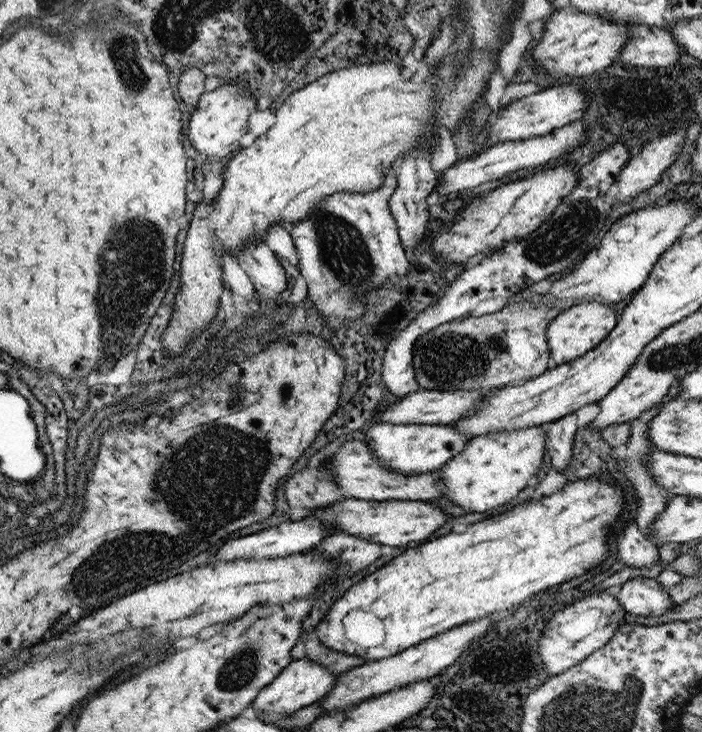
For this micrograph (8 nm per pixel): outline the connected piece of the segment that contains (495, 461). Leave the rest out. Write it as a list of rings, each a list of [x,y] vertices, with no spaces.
[[[544,422],[511,432],[481,434],[467,442],[464,450],[439,470],[443,493],[441,498],[468,510],[468,514],[494,510],[516,498],[518,492],[528,486],[528,481],[536,477],[541,468],[546,450],[545,431],[550,423]]]

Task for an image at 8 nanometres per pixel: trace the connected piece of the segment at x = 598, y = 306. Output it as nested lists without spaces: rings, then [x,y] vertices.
[[[596,301],[572,304],[564,312],[560,312],[546,328],[550,357],[558,365],[566,364],[584,356],[586,352],[596,348],[618,324],[618,316],[608,304]]]

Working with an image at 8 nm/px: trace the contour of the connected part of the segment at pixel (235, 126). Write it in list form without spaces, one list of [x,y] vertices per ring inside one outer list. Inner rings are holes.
[[[240,80],[226,82],[214,91],[206,91],[188,120],[188,140],[196,152],[207,158],[225,158],[240,146],[240,137],[248,132],[248,118],[257,105],[249,95],[239,90],[238,83]]]

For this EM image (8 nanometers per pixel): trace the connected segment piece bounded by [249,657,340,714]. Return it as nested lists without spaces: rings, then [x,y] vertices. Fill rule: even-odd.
[[[308,658],[295,659],[280,672],[268,686],[262,688],[252,701],[249,711],[268,714],[293,714],[304,706],[310,706],[327,696],[339,675],[333,675],[325,666]]]

